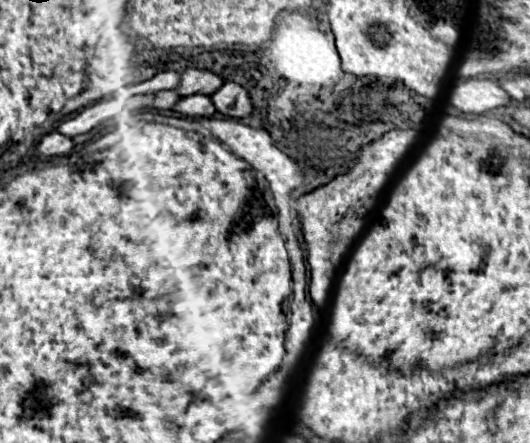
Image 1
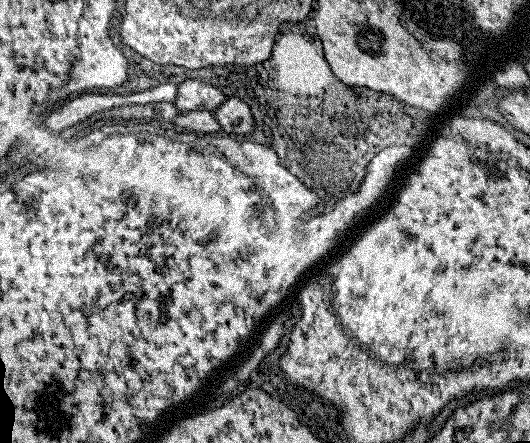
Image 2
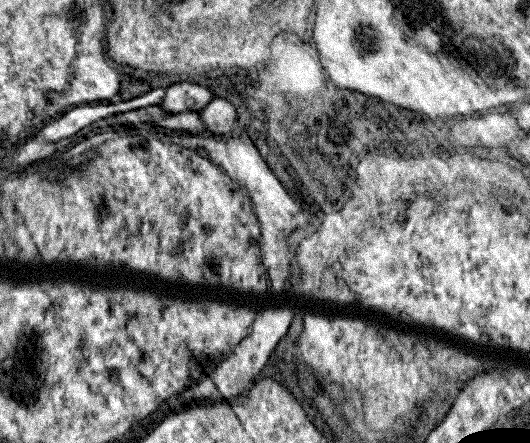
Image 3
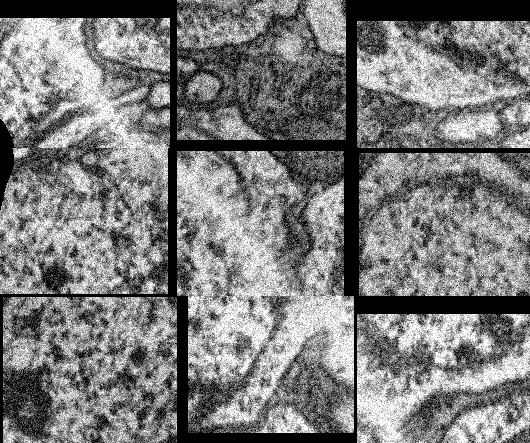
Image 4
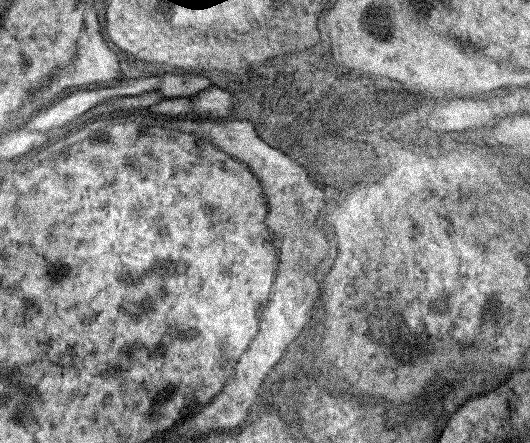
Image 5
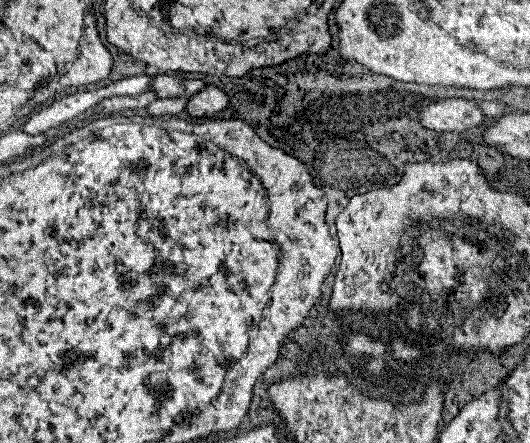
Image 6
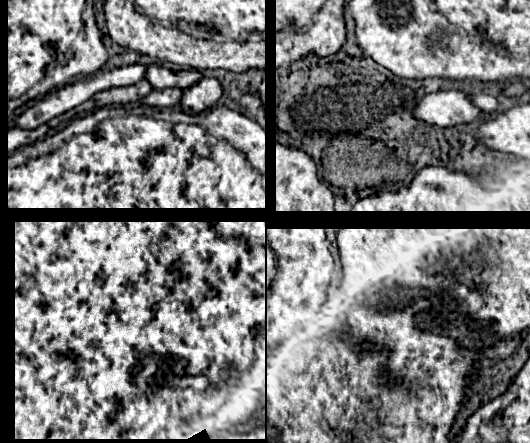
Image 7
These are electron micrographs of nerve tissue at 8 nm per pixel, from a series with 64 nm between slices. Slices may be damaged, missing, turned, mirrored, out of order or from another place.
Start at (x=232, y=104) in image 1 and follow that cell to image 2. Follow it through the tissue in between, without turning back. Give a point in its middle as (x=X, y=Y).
(x=236, y=117)

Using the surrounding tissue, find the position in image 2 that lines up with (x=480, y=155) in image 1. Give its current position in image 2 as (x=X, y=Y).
(x=488, y=158)

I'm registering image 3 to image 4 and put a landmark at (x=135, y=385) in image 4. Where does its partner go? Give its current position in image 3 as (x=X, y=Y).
(x=131, y=345)

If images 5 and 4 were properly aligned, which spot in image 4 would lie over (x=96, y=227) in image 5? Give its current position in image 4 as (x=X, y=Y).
(x=93, y=234)

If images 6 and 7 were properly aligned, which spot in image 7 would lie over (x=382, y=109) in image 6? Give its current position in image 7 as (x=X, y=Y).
(x=386, y=104)

